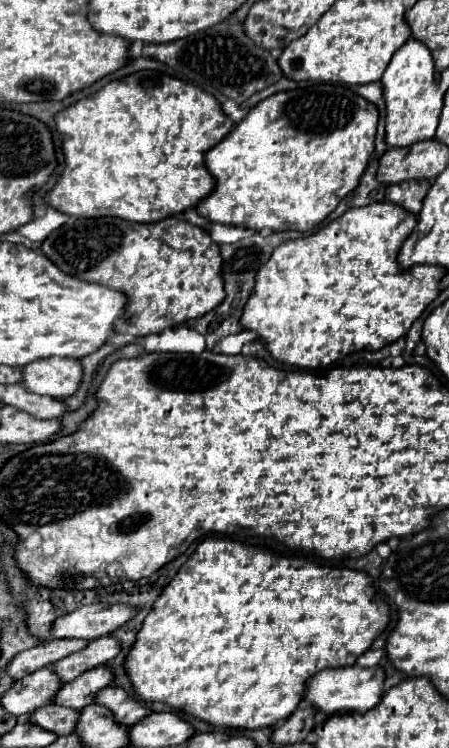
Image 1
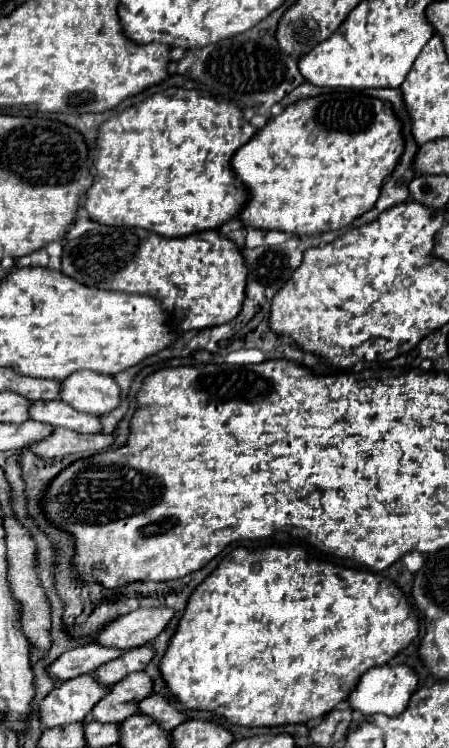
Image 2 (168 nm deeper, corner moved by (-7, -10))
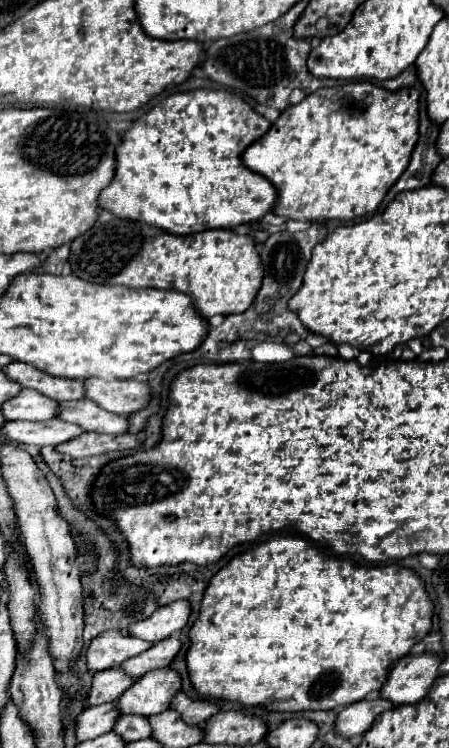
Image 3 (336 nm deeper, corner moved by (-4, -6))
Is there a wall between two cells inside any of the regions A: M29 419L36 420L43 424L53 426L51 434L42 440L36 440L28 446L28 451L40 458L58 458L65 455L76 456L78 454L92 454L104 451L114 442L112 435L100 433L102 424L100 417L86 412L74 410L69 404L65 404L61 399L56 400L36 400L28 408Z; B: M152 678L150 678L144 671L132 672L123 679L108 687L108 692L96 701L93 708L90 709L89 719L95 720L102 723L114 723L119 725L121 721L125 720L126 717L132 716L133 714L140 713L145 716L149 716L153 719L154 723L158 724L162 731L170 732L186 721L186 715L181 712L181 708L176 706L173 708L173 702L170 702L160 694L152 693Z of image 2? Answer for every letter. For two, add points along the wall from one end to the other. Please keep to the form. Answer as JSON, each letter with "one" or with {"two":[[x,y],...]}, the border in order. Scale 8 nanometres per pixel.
{"A":{"two":[[54,427],[60,426],[82,433],[99,433]]},"B":{"two":[[151,693],[134,705],[138,712]]}}

